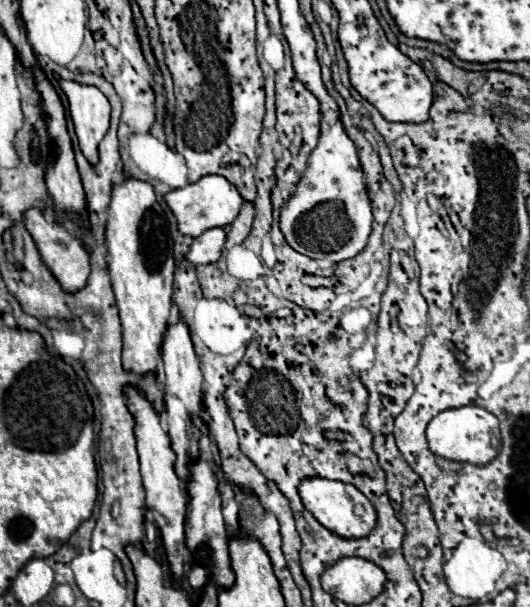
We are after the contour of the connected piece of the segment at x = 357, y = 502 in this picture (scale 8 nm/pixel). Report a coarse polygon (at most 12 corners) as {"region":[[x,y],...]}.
{"region":[[314,476],[298,484],[306,510],[342,538],[376,526],[352,484]]}

